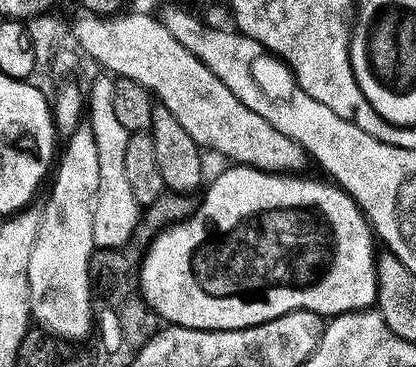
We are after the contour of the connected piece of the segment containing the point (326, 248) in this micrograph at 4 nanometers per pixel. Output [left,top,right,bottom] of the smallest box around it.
[141,166,379,332]

